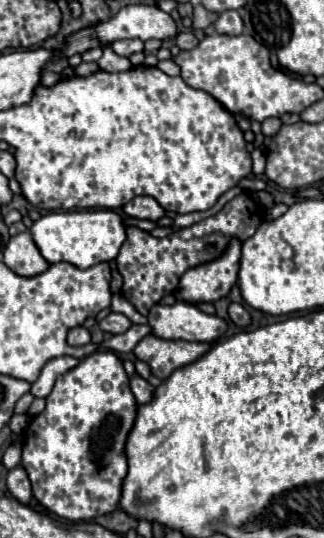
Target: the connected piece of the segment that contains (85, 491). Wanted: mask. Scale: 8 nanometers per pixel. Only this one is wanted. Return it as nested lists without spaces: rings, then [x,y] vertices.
[[[105,350],[105,352],[93,352],[91,356],[85,356],[81,360],[79,366],[75,366],[71,372],[59,376],[59,380],[55,382],[55,388],[53,392],[47,396],[47,406],[45,410],[35,416],[29,424],[29,428],[25,430],[25,438],[23,438],[23,466],[25,470],[29,472],[29,478],[31,478],[31,484],[33,484],[33,496],[39,500],[41,506],[45,506],[49,512],[57,514],[59,518],[65,518],[65,520],[71,520],[71,522],[85,522],[85,520],[95,520],[97,516],[105,516],[109,512],[113,512],[117,508],[117,502],[119,502],[119,496],[121,496],[121,482],[123,482],[123,476],[127,474],[127,458],[125,458],[125,442],[127,442],[127,434],[129,430],[133,428],[133,422],[135,422],[135,414],[137,414],[137,402],[135,402],[135,396],[129,388],[129,376],[127,372],[123,370],[123,364],[121,360],[111,352],[111,350]]]

